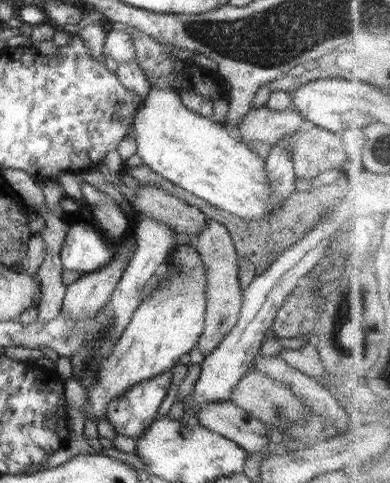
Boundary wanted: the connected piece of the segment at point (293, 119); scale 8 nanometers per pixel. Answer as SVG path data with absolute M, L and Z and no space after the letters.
M254 107L239 124L238 131L243 143L258 142L265 146L271 146L284 136L308 126L305 119L292 107L284 112Z

